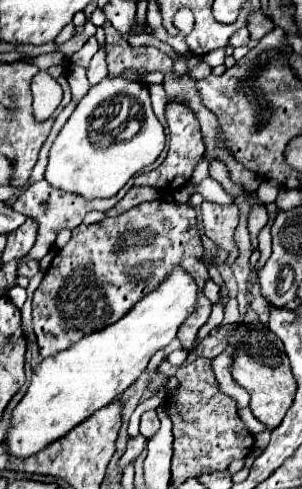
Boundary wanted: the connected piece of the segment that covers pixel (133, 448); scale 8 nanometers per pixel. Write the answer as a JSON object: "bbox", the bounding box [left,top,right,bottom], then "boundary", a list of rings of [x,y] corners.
{"bbox":[119,436,145,470],"boundary":[[[135,436],[135,438],[129,438],[129,442],[127,442],[127,452],[123,454],[123,458],[119,460],[119,468],[123,470],[129,462],[135,462],[135,458],[141,454],[141,450],[145,448],[145,436]]]}

